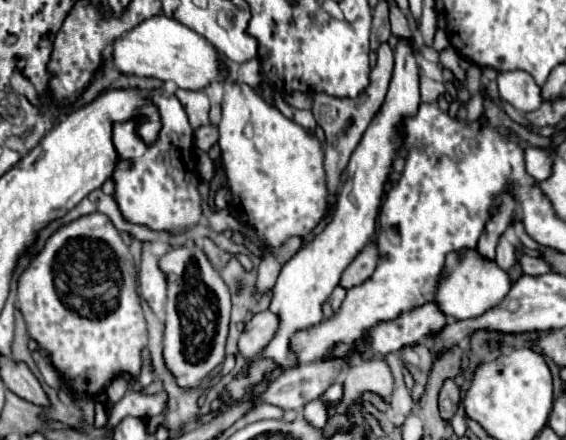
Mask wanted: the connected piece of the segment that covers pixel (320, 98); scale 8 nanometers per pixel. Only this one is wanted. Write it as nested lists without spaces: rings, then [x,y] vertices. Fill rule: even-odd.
[[[381,43],[379,51],[377,51],[377,65],[369,75],[369,85],[355,97],[331,97],[327,93],[313,93],[313,117],[317,121],[317,125],[325,131],[325,177],[327,177],[327,191],[329,191],[329,207],[335,205],[337,199],[337,191],[339,191],[339,181],[341,181],[341,173],[349,163],[351,153],[355,151],[355,147],[361,141],[361,135],[365,133],[367,125],[371,123],[371,119],[375,117],[375,113],[379,111],[379,107],[383,105],[383,99],[387,95],[389,89],[389,81],[393,75],[393,49],[389,47],[389,43]]]

